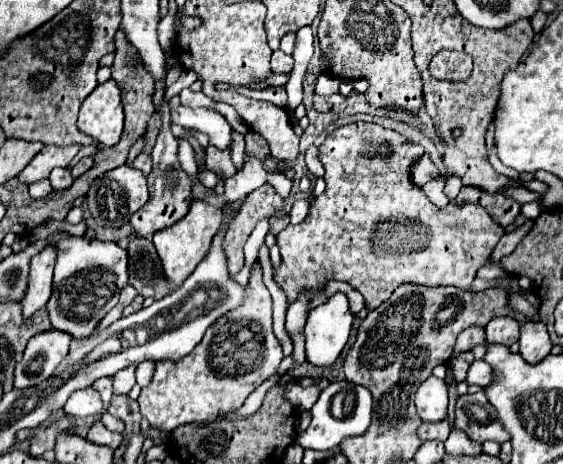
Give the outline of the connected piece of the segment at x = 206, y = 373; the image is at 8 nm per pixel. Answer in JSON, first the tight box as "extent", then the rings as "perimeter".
{"extent":[141,266,283,430],"perimeter":[[[253,266],[247,284],[247,300],[237,310],[221,316],[197,344],[197,348],[177,362],[157,362],[153,380],[141,390],[141,414],[157,430],[175,430],[183,424],[209,422],[217,414],[237,410],[245,398],[267,378],[271,378],[283,350],[273,334],[271,296],[261,282],[261,268]]]}

